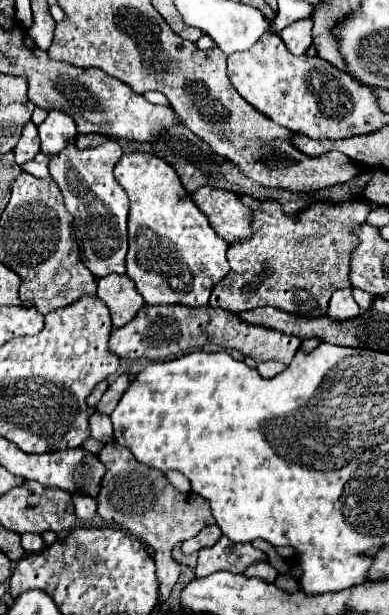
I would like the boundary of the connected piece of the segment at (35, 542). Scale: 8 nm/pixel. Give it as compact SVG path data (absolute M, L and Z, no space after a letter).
M23 534L21 536L21 546L25 552L39 552L43 548L43 538L39 534Z

